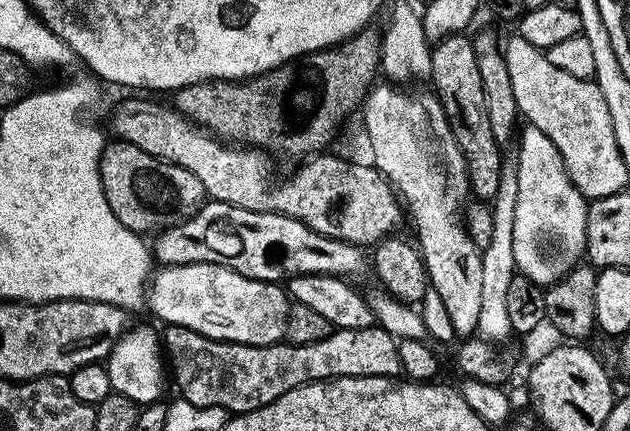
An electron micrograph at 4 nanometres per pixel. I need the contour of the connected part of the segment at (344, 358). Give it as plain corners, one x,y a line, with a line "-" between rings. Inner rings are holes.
178,324
168,325
163,332
163,348
167,353
171,380
181,391
178,392
180,399
196,407
222,407
229,414
262,408
287,394
287,390
295,390
316,380
332,380
334,376
400,377
402,370
397,341
391,333
378,326
363,330
338,328
321,341
307,345
278,342
255,346
209,340
200,332

